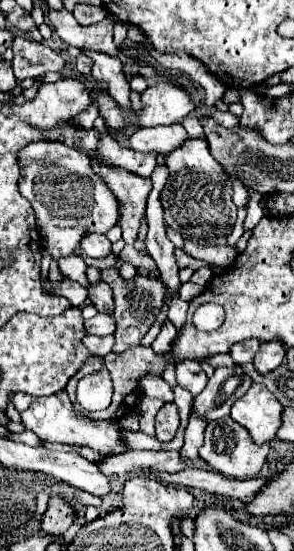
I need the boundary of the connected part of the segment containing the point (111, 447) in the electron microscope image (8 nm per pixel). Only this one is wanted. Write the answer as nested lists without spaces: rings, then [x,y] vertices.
[[[58,392],[52,396],[44,398],[34,398],[30,408],[24,410],[22,414],[22,424],[32,430],[38,438],[48,440],[48,442],[60,442],[60,444],[88,444],[90,448],[96,448],[100,452],[126,452],[126,446],[120,440],[118,434],[118,422],[114,420],[92,420],[82,414],[76,414],[70,398],[66,392]]]

